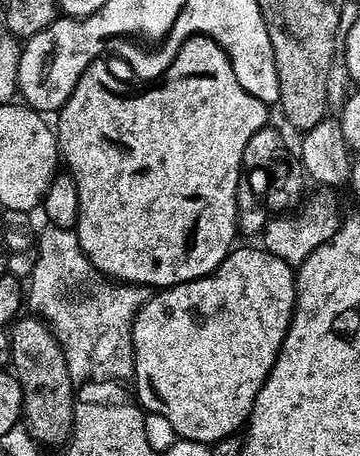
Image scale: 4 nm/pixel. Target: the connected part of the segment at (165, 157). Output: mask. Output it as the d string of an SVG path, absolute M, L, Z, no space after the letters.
M195 34L180 48L172 64L157 79L151 90L129 90L108 67L105 61L95 60L80 76L72 96L57 111L56 137L58 152L65 169L76 180L76 188L80 192L80 212L76 233L80 240L80 248L99 275L119 283L134 283L151 288L175 286L181 282L191 282L212 273L227 256L235 249L234 237L239 237L238 228L238 183L244 178L244 148L248 148L248 140L256 132L263 130L268 124L266 118L267 103L256 100L252 92L240 88L240 80L236 80L236 72L232 72L232 64L228 56L210 38Z

